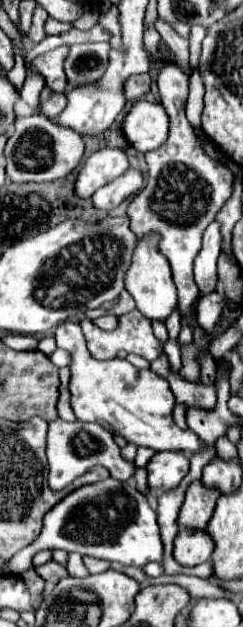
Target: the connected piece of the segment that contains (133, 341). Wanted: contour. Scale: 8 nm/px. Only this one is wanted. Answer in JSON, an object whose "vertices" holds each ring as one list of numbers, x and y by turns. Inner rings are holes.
{"vertices":[[138,310,118,316,118,326,108,332,96,328,90,320,82,320,80,326,84,330,88,350,98,360,114,358,120,352,132,352,152,362,164,354,166,342,160,342,154,336,148,318,142,316,142,312]]}

